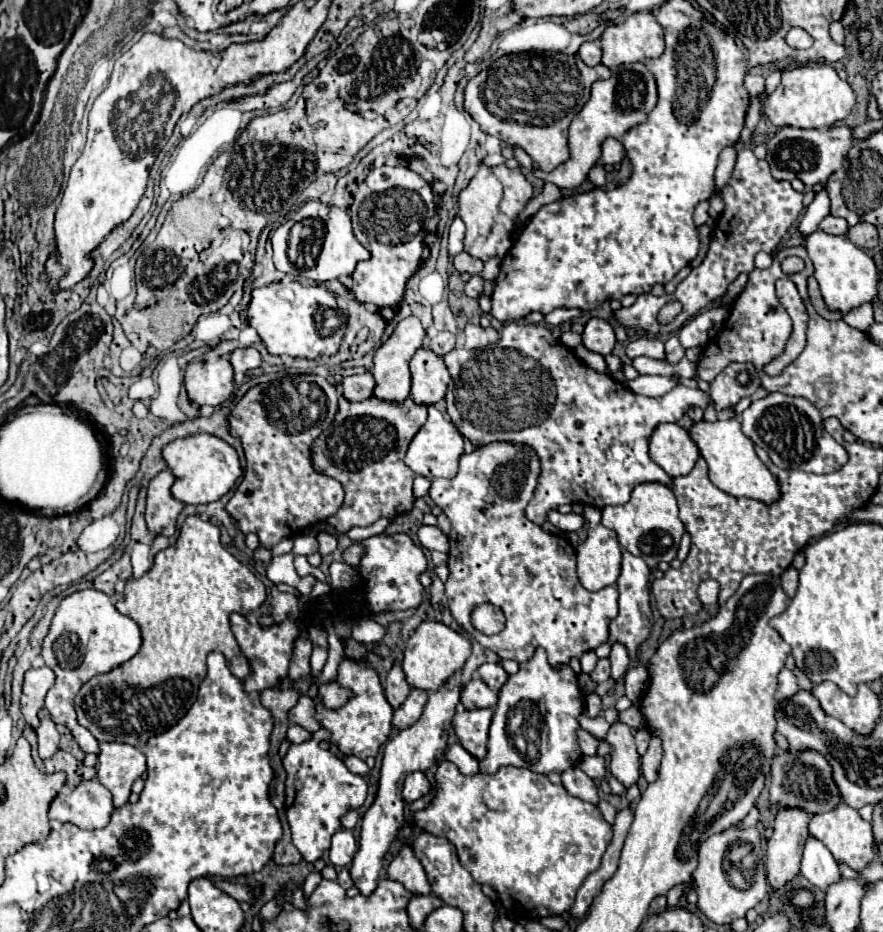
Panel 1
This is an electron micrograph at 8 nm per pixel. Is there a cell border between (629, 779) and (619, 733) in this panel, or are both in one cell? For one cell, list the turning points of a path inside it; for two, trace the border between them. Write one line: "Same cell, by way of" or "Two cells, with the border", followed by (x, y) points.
Same cell, by way of (624, 756)

